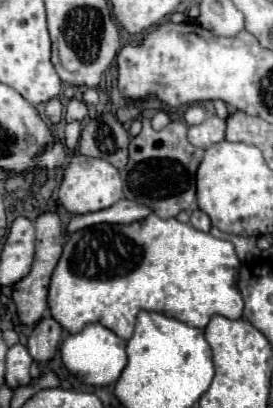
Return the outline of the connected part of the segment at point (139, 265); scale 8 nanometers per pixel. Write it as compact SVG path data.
M155 213L143 221L131 225L95 225L69 235L63 245L61 259L53 271L49 285L49 313L69 335L81 331L89 323L101 323L109 327L115 335L129 341L133 335L135 319L141 309L163 311L171 319L189 323L191 327L205 329L213 315L227 319L239 319L243 311L243 299L237 287L239 259L235 255L233 243L225 239L215 239L211 233L197 231L189 223L177 219L161 219Z

